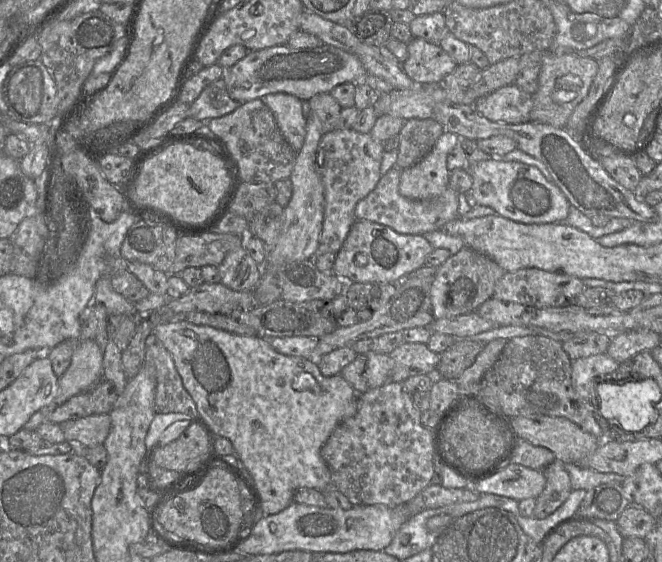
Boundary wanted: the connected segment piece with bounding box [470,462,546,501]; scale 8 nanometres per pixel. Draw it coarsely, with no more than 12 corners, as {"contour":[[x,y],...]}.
{"contour":[[511,463],[472,485],[481,494],[537,498],[542,470]]}

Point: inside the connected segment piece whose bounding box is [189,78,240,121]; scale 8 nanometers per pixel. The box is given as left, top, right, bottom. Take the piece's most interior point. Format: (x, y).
(213, 102)

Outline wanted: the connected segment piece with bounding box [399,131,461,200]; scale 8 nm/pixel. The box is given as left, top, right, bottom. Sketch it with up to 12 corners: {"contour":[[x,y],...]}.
{"contour":[[444,131],[401,171],[399,193],[432,199],[448,187],[447,156],[460,143]]}

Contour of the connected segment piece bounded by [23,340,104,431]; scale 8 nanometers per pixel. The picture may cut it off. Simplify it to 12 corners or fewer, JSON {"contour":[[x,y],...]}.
{"contour":[[94,340],[75,343],[58,394],[24,429],[35,431],[56,407],[103,379],[103,352]]}

